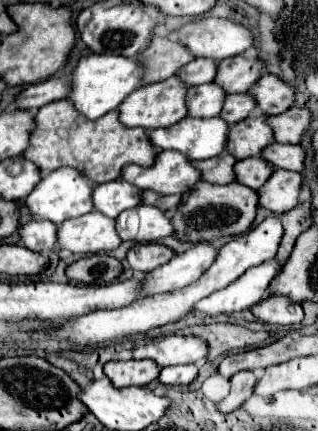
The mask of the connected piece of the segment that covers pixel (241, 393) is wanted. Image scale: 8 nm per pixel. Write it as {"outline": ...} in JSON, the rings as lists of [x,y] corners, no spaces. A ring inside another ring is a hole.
{"outline":[[[252,370],[234,374],[230,394],[222,402],[218,402],[218,408],[222,412],[234,412],[236,408],[240,408],[252,396],[252,390],[254,390],[256,382],[258,382],[258,374],[252,372]]]}

